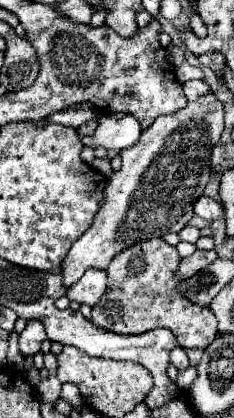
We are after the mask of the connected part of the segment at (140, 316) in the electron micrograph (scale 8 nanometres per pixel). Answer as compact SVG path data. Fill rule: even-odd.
M157 238L149 240L149 242L139 242L137 246L131 246L129 250L123 250L121 254L117 254L117 258L113 258L113 262L109 264L107 290L105 290L101 302L97 306L93 306L91 322L101 330L121 334L121 336L143 334L143 332L149 332L155 328L167 328L177 336L181 348L207 348L217 336L217 320L209 306L199 306L183 294L183 290L181 290L183 278L179 278L179 272L177 272L179 262L181 262L181 256L179 256L177 248L169 246L165 240L157 240Z

